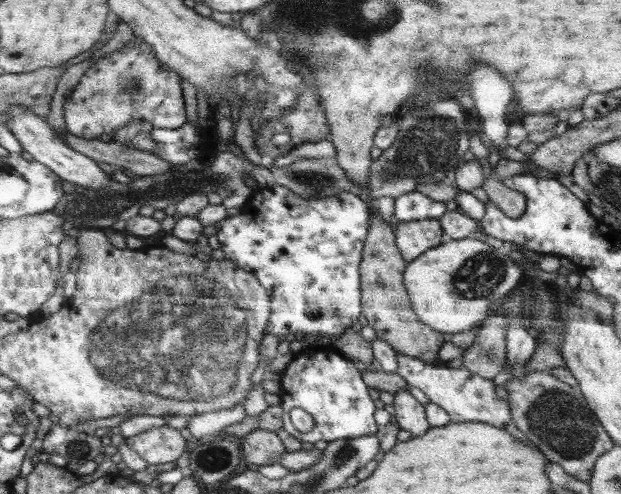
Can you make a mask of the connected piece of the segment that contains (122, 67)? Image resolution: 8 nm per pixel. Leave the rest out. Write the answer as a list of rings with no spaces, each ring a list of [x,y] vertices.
[[[133,35],[124,48],[106,53],[82,75],[67,98],[64,109],[68,131],[86,140],[113,134],[131,120],[153,124],[153,128],[180,128],[186,120],[182,76],[158,65],[153,48],[139,35]]]

